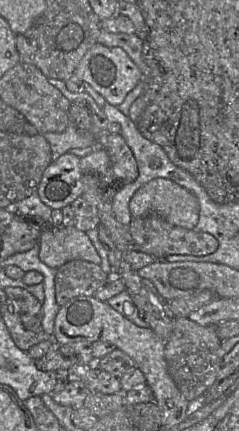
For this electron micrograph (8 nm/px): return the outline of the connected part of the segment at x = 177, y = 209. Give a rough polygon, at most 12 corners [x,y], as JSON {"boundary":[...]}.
{"boundary":[[167,178],[141,186],[132,218],[157,214],[193,229],[196,196]]}

